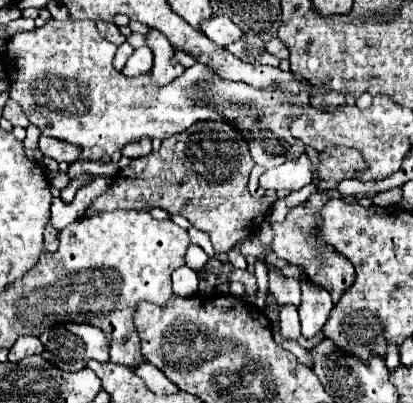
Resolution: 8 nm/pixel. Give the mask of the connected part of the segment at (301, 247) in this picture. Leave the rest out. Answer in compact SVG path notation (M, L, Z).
M317 190L315 194L311 194L311 198L305 204L291 208L283 224L273 224L273 234L275 234L273 252L279 258L287 260L289 264L301 266L307 272L309 280L323 286L333 296L333 302L337 302L341 298L341 294L355 282L355 270L353 270L353 264L349 260L345 260L341 254L333 252L331 248L325 248L323 244L315 240L315 236L312 234L317 228L315 214L327 200L329 198L323 196L321 190Z

